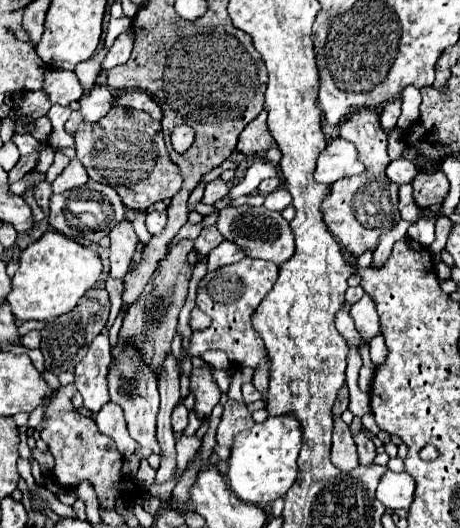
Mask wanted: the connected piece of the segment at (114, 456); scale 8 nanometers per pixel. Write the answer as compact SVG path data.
M73 385L61 387L59 391L53 393L51 403L47 405L47 409L43 413L43 423L41 423L39 433L55 457L53 475L57 477L59 485L65 489L73 489L79 481L87 479L95 487L101 507L103 509L115 509L115 501L121 495L125 495L125 491L119 487L119 483L121 483L119 471L123 465L123 457L117 451L113 439L99 433L95 421L77 413L77 409L71 405L71 397L75 393L77 391Z

